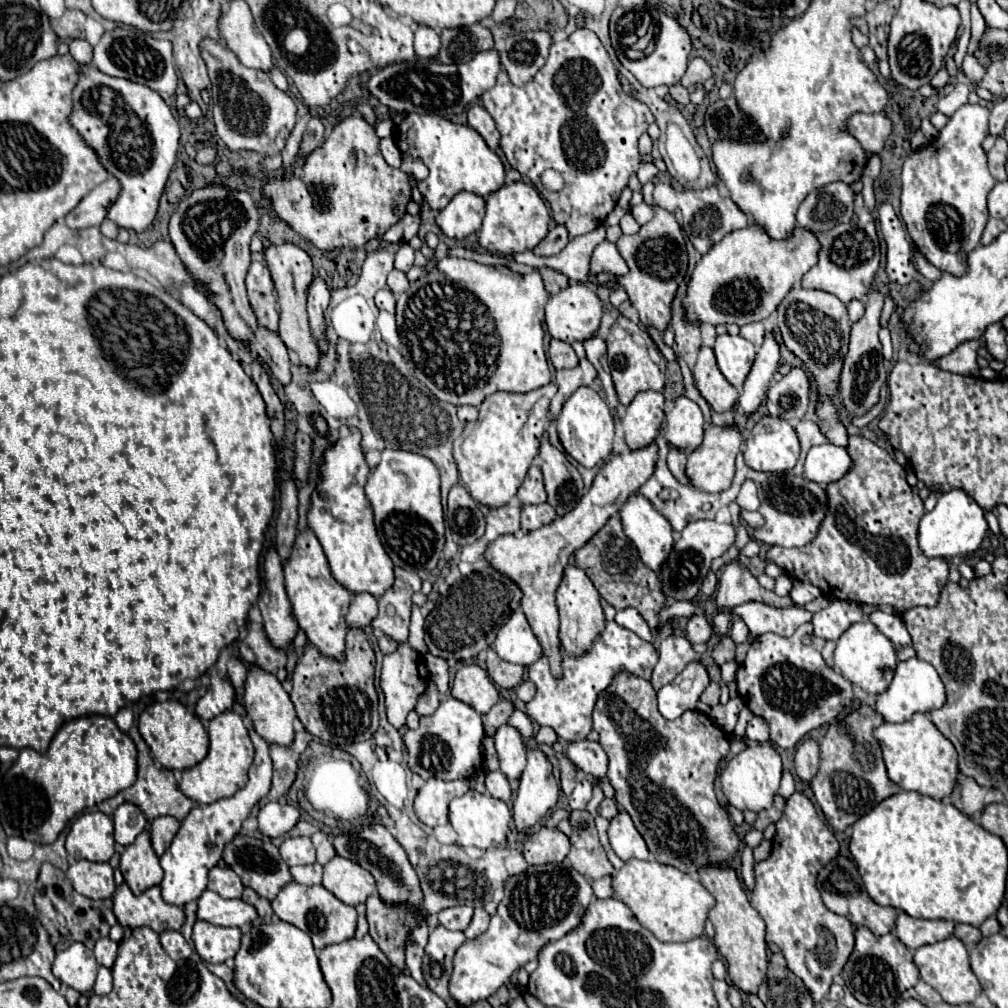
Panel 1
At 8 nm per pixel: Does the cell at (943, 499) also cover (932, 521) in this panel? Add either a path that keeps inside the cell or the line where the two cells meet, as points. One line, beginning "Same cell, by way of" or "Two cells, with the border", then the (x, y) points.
Same cell, by way of (943, 512)

